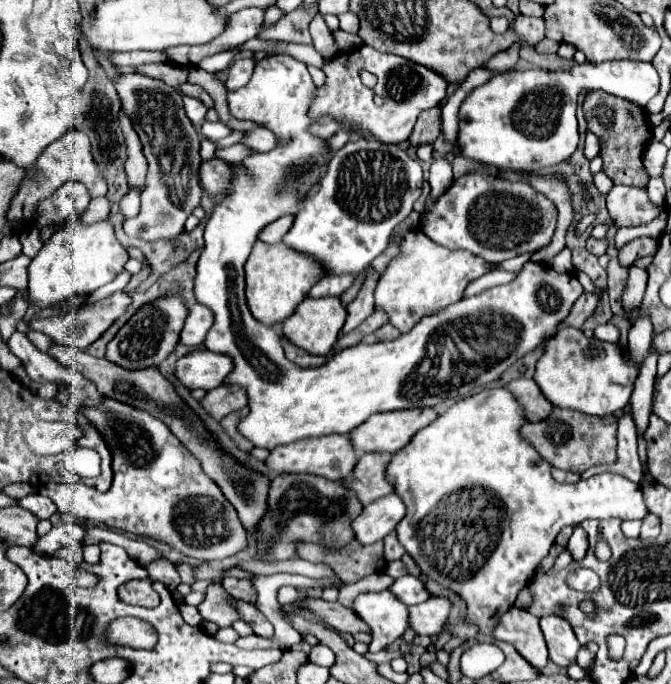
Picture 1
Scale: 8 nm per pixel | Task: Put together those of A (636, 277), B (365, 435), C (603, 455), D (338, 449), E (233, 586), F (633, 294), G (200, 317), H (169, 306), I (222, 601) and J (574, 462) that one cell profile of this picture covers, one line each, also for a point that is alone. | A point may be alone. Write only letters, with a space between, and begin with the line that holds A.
A F
B
C J
D
E
G
H
I

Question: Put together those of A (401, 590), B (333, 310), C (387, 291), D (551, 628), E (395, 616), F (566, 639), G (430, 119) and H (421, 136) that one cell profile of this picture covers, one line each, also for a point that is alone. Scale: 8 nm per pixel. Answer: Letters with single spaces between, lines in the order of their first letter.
A
B
C
D F
E
G H

